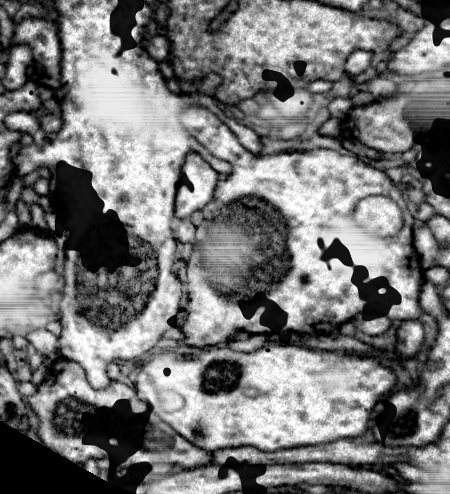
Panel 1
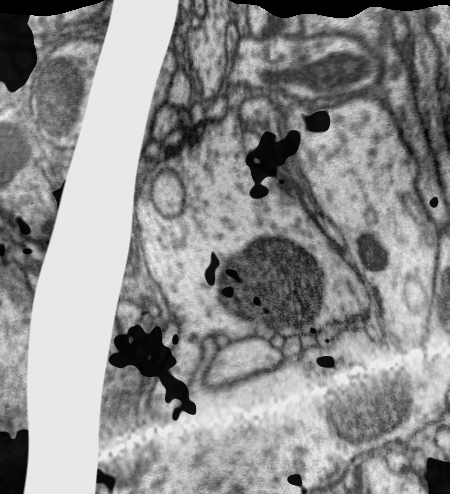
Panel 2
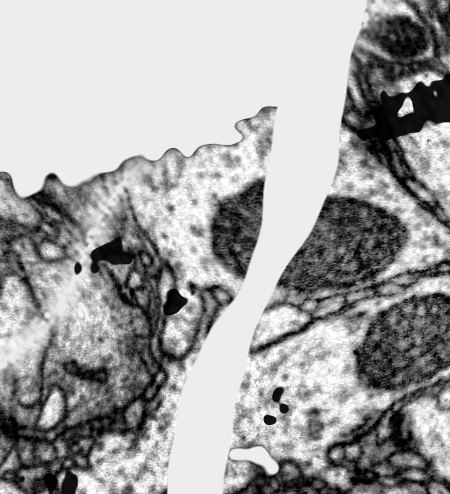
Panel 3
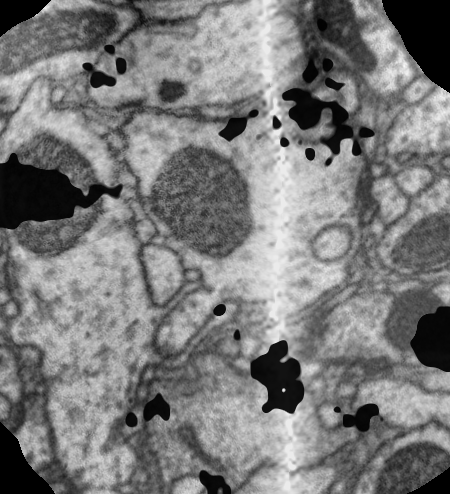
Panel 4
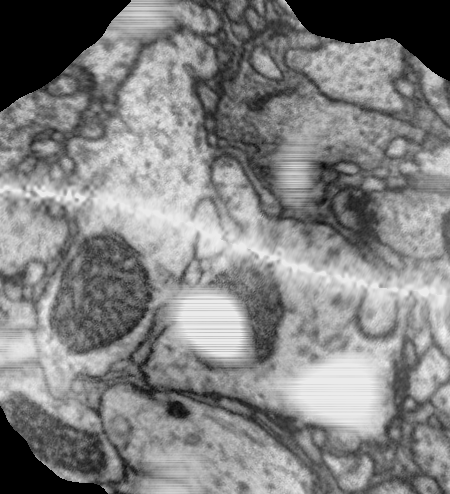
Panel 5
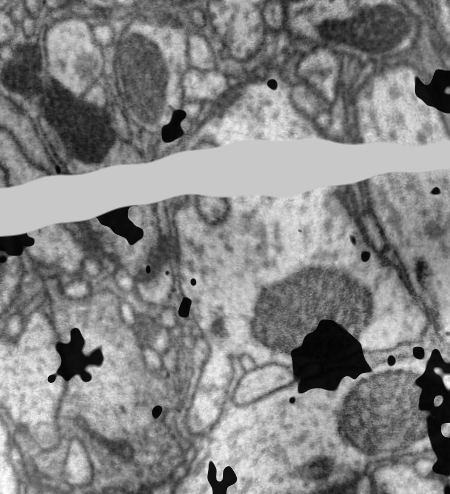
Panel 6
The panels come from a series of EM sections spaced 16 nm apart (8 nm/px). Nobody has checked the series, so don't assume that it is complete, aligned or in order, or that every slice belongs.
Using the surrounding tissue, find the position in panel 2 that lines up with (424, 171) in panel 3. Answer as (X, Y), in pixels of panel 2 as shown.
(330, 203)

